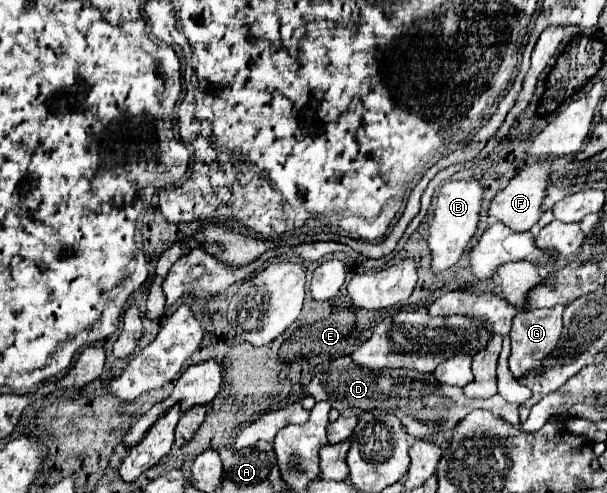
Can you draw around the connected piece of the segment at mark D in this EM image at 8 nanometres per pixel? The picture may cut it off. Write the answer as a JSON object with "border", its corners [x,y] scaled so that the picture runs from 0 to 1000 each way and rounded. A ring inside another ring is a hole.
{"border":[[[557,724],[544,732],[534,753],[521,757],[514,773],[501,781],[501,801],[517,805],[521,813],[540,813],[560,834],[560,842],[590,842],[593,834],[610,830],[643,830],[662,854],[675,886],[708,886],[725,874],[741,882],[751,858],[781,830],[811,834],[811,842],[820,842],[847,866],[857,866],[853,822],[837,817],[820,797],[807,809],[774,809],[764,801],[761,785],[722,777],[712,757],[692,757],[682,748],[613,753],[580,736],[573,724]]]}

